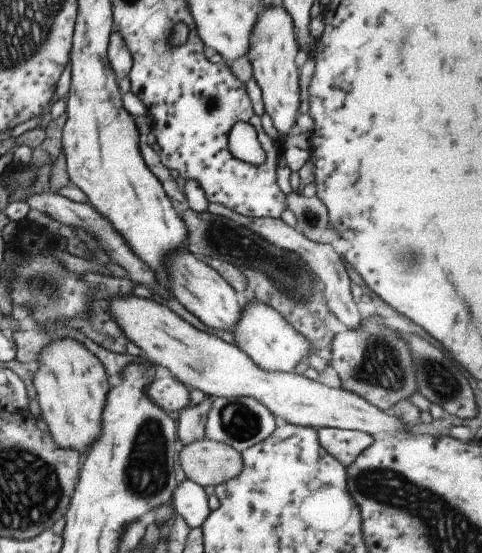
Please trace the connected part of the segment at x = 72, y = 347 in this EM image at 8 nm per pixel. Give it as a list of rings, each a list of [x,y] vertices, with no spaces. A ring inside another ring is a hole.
[[[65,338],[51,343],[41,351],[39,368],[34,373],[38,393],[36,400],[56,446],[76,450],[81,455],[89,452],[102,435],[103,413],[111,390],[109,376],[102,362],[80,342]]]

